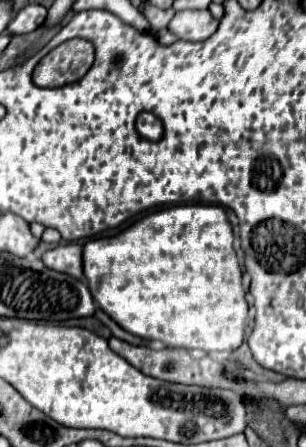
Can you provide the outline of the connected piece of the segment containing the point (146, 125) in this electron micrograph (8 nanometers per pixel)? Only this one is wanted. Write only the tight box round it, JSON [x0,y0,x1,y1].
[137,112,163,140]

